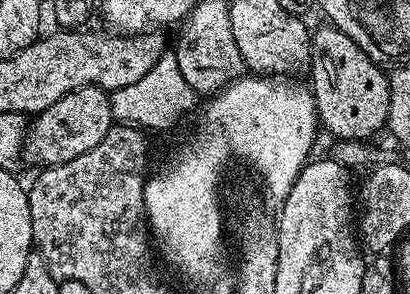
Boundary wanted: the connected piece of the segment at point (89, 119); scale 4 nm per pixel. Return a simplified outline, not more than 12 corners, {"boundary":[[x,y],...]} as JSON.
{"boundary":[[72,90],[28,123],[42,167],[91,152],[114,125],[109,94]]}

